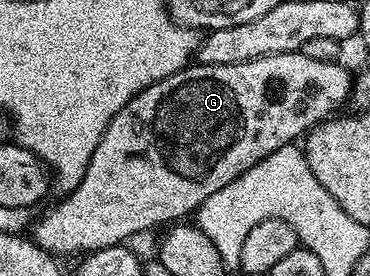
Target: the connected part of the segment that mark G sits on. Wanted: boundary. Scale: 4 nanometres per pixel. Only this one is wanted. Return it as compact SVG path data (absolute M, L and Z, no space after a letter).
M289 51L279 55L265 55L252 61L244 61L236 65L212 65L211 63L195 62L193 65L187 65L182 71L175 75L169 75L167 79L161 79L152 84L148 89L144 89L120 113L112 117L100 145L96 145L96 153L92 153L92 161L88 161L88 169L80 181L76 190L69 192L55 207L50 207L43 213L42 219L35 218L32 223L32 240L38 247L50 252L55 257L62 255L74 255L77 251L89 253L102 250L108 246L125 244L129 235L138 235L141 231L150 231L153 227L161 228L163 225L173 224L175 221L185 220L190 214L197 212L201 208L203 201L212 197L224 185L236 181L252 165L264 161L264 157L271 155L276 149L293 144L301 140L309 132L311 127L317 123L323 122L335 114L334 111L342 102L352 93L352 75L341 67L341 62L335 61L312 61L312 57L304 57L301 51Z

